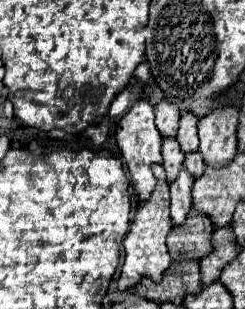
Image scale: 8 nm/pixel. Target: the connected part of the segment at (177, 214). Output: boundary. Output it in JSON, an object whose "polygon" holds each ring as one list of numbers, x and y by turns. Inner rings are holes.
{"polygon":[[182,170,176,178,176,182,170,184,170,196,172,196,172,222,174,226,182,226,190,208,192,208,192,182,194,178,188,174,188,170]]}

